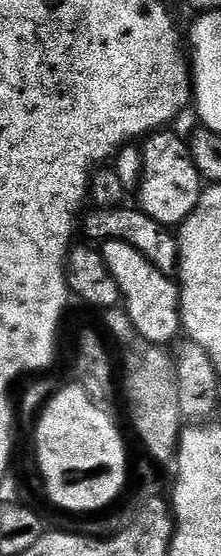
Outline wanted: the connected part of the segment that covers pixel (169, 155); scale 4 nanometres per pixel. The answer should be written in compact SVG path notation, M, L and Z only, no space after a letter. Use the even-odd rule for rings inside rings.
M155 132L141 143L142 174L138 179L136 206L162 226L177 228L194 211L204 189L204 180L190 159L187 143L166 133L170 132Z

